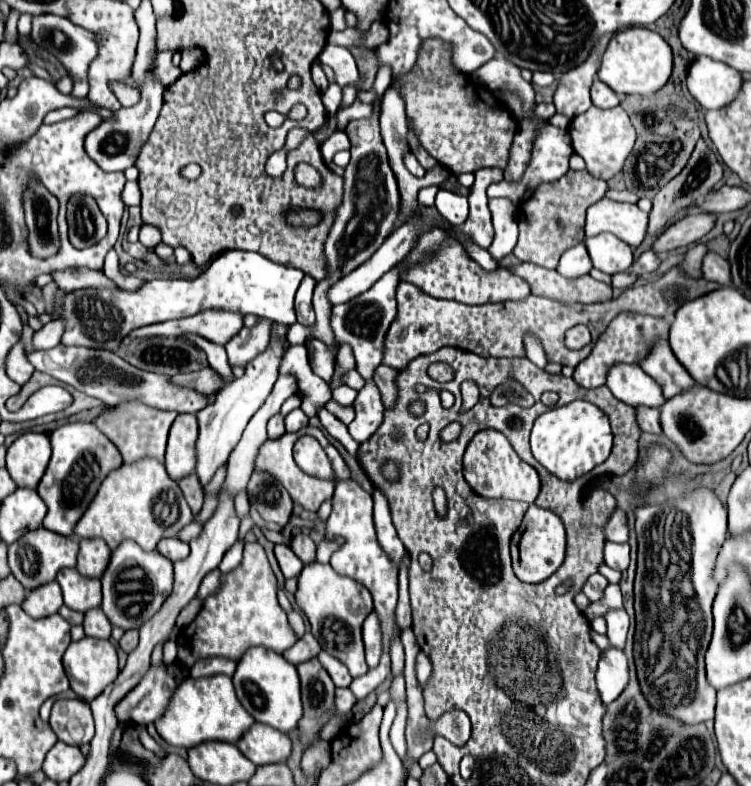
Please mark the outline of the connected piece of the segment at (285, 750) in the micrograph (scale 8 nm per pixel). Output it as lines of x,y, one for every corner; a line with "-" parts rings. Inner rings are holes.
257,722
251,730
247,730
245,738
237,742
237,748
255,766
267,766
275,762
285,762
291,756
293,744
287,734
271,730
269,726

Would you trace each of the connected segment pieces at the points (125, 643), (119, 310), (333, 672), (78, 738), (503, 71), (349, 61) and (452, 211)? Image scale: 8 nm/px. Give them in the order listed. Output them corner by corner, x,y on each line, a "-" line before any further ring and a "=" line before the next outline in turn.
127,630
123,634
123,638
119,640
119,646
129,654
129,652
133,652
137,648
137,642
139,642
139,632
137,630
=
223,252
195,280
157,278
147,280
141,288
133,291
123,288
119,290
119,286
115,286
99,290
79,290
79,294
67,292
61,306
61,320
65,322
61,344
117,350
121,340
131,330
173,318
185,318
207,308
257,314
271,322
291,326
295,324
293,298
301,278
301,270
275,264
257,252
=
321,652
317,658
319,658
319,662
323,664
323,668
329,672
329,676
333,678
335,686
347,688
347,686
351,684
353,678
351,678
347,666
345,666
341,660
337,660
335,656
331,656
331,654
327,654
327,652
=
57,700
51,710
51,728
65,744
81,746
93,738
93,716
87,702
=
495,56
475,74
471,74
471,78
479,80
489,90
511,90
513,96
517,96
523,102
523,119
539,121
539,117
533,112
533,106
535,106
533,84
523,80
521,68
507,62
507,58
=
325,46
325,50
319,54
321,64
327,64
335,70
335,82
339,86
347,86
347,84
355,84
359,80
359,72
355,66
355,58
351,52
343,52
343,48
335,48
335,46
=
439,190
437,192
435,208
453,226
461,226
467,220
467,214
469,214
469,202
467,202
467,198
459,196
455,192
449,192
449,190

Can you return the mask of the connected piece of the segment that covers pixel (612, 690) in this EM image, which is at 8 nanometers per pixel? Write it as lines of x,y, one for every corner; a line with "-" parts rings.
607,646
601,652
599,668
597,668
597,688
603,704
613,702
627,686
627,680
629,680
629,668
623,650
615,646

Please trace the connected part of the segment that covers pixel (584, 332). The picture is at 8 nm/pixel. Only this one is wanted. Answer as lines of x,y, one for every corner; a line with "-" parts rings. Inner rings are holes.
584,325
569,329
567,336
565,336
565,344
567,344
567,348
571,348
571,350
583,348
589,340
591,340
591,334
589,329

